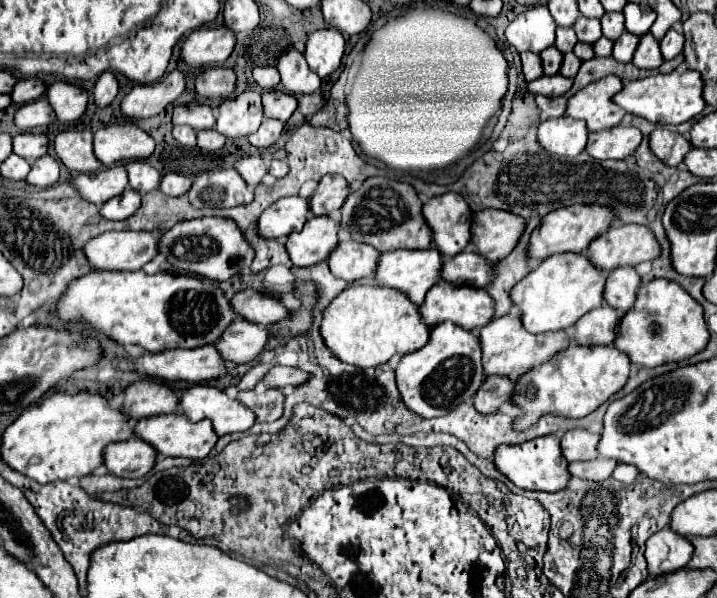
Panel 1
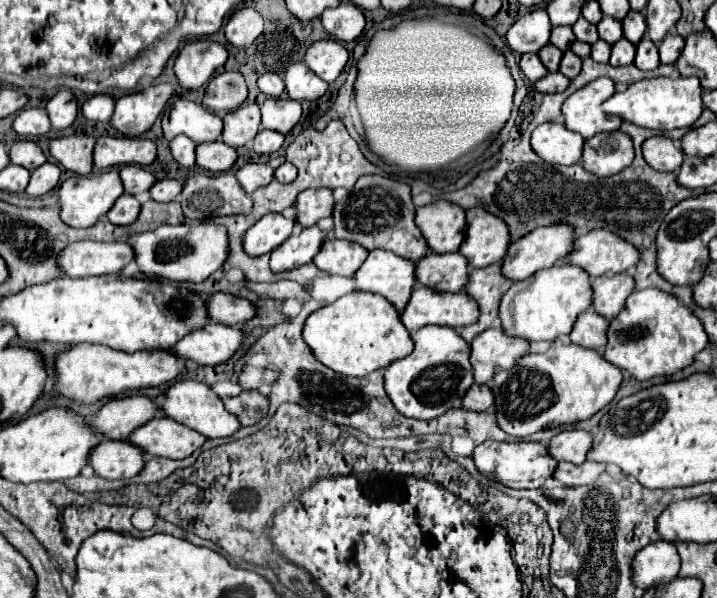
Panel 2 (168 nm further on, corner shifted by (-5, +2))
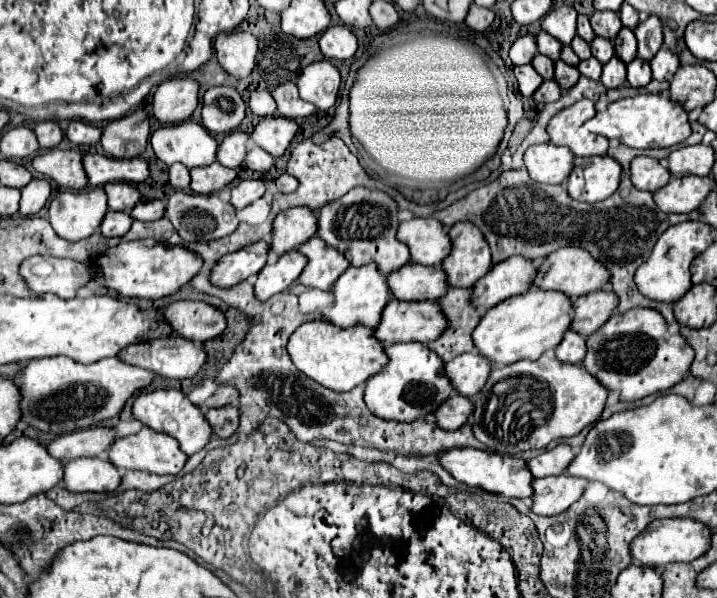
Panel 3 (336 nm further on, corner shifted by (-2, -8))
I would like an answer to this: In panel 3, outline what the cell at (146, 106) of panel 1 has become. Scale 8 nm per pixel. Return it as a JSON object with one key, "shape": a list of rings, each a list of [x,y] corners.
{"shape":[[[133,110],[103,126],[101,146],[113,158],[135,158],[145,150],[149,134],[151,116],[145,110]]]}

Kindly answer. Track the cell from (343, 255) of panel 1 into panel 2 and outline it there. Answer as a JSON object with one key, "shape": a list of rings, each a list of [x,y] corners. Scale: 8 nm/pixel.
{"shape":[[[324,238],[320,252],[314,256],[314,264],[328,274],[338,276],[352,276],[368,256],[368,250],[364,246],[356,246],[352,242],[344,242],[338,238]]]}

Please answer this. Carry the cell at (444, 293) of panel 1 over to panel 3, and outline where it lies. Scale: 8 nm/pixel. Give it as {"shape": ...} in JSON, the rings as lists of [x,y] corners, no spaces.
{"shape":[[[393,298],[383,314],[381,322],[375,328],[375,336],[383,342],[383,346],[397,344],[397,342],[433,342],[437,336],[445,332],[445,316],[441,316],[441,308],[437,308],[437,302],[405,302]]]}

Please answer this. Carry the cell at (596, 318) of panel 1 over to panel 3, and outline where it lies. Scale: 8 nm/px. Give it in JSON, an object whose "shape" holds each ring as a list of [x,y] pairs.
{"shape":[[[565,332],[563,342],[557,346],[557,358],[561,362],[577,364],[585,358],[585,336],[577,336],[577,332]]]}

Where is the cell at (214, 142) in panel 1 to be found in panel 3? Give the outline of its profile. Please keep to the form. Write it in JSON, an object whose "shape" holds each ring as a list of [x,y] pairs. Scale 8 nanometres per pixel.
{"shape":[[[209,164],[205,168],[191,168],[191,190],[197,194],[211,194],[231,184],[237,176],[237,170],[225,168],[223,164]]]}

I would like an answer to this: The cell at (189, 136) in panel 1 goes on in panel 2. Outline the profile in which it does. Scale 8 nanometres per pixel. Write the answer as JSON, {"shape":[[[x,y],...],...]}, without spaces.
{"shape":[[[184,136],[174,138],[170,142],[170,150],[172,150],[174,160],[184,168],[194,168],[194,148],[196,148],[196,144]]]}

